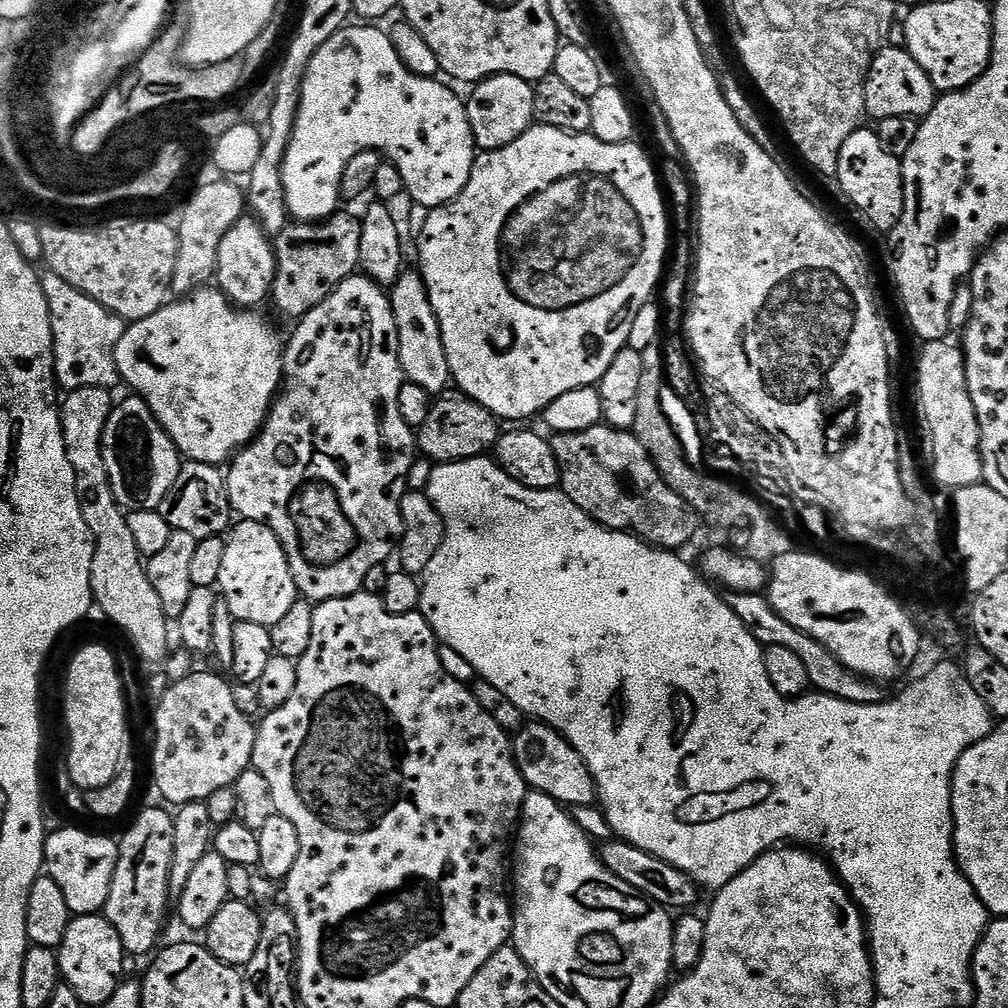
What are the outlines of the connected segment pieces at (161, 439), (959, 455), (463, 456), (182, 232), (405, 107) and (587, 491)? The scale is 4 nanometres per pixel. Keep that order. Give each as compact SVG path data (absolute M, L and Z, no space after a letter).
M128 394L121 404L119 401L113 407L106 422L102 446L110 486L120 507L128 512L157 511L166 494L170 494L174 478L178 478L182 457L170 434L166 434L164 427L156 421L150 406L141 396Z
M951 339L930 340L923 345L920 352L920 361L916 364L916 392L920 395L920 416L928 427L928 440L932 443L932 476L944 488L955 490L974 486L984 479L984 467L982 466L982 454L980 453L980 427L978 426L978 414L974 414L974 402L970 402L970 390L966 384L966 366L964 365L964 350L959 343L951 344Z
M449 390L435 397L430 418L418 429L418 448L427 459L436 464L453 464L456 460L469 460L475 456L483 456L495 449L497 440L502 435L501 421L490 410L486 410L478 402L474 402L466 393L459 390Z
M216 178L213 184L204 184L188 200L178 223L178 262L174 266L172 292L183 298L207 285L215 277L218 246L234 222L246 212L246 192L239 183L228 178Z
M345 26L339 32L334 34L334 38L330 38L324 45L317 50L314 58L310 62L310 66L304 75L304 85L300 91L300 105L298 106L298 114L294 122L294 130L290 138L290 146L286 150L286 158L284 159L284 169L282 170L282 178L284 179L284 189L286 190L286 202L288 203L288 215L296 222L319 222L327 220L328 217L337 215L339 204L342 204L340 195L340 187L342 186L342 170L346 170L346 166L350 162L350 158L354 158L354 154L362 154L363 152L379 152L381 157L387 163L398 166L398 172L402 174L405 193L412 192L412 200L415 203L426 206L428 209L440 208L443 204L450 203L458 193L466 186L466 182L470 178L470 170L474 166L478 149L476 139L470 130L470 118L468 117L468 106L463 99L456 97L456 92L452 88L447 88L443 84L445 81L440 78L430 76L419 76L418 74L410 74L410 70L406 70L406 66L402 66L402 58L398 58L398 54L392 45L391 35L387 31L384 32L380 26L360 26L364 28L352 28L353 26Z
M601 422L590 430L578 434L556 434L551 437L552 449L560 467L559 487L580 509L592 519L613 532L629 531L641 540L665 550L684 550L702 528L699 514L660 477L656 463L650 458L646 446L628 430L610 428Z

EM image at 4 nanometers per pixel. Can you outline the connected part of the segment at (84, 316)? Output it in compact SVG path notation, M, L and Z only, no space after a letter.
M45 271L40 276L40 285L42 294L46 294L52 323L57 385L68 392L79 388L115 389L115 384L121 383L116 351L118 342L122 342L126 321L118 314L106 310L106 306L94 302L94 298L82 294L82 290L74 290L74 286L58 278L58 274Z

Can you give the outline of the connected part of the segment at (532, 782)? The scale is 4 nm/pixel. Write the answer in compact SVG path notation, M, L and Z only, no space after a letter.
M528 722L515 733L512 753L529 789L546 794L565 806L596 804L596 783L578 750L568 744L561 732L543 722Z

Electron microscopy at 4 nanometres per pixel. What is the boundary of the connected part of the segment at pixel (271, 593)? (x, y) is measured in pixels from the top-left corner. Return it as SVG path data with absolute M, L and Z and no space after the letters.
M240 520L227 533L218 592L236 621L258 622L258 626L270 629L296 604L298 593L288 559L266 524Z

